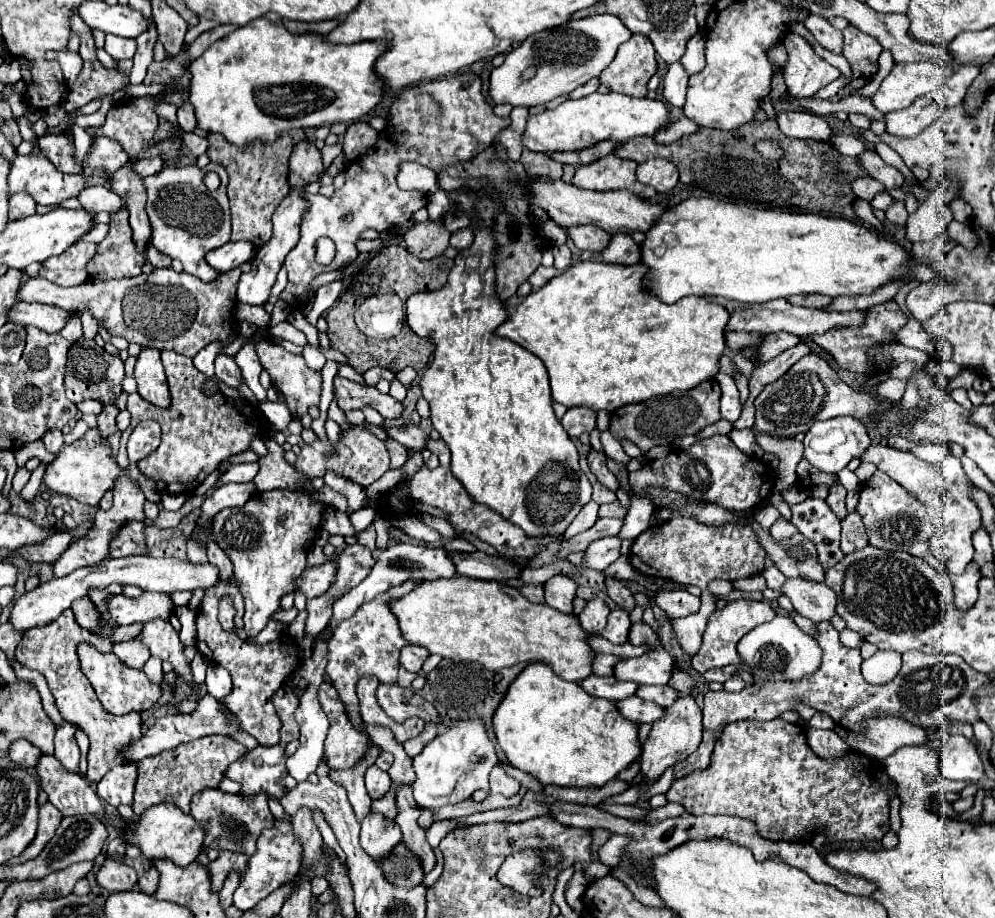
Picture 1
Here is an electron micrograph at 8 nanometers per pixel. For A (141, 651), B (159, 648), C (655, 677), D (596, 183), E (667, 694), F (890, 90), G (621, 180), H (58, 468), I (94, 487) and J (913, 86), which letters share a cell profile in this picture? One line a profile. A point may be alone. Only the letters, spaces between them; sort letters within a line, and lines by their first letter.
A
B
C
D G
E
F J
H I

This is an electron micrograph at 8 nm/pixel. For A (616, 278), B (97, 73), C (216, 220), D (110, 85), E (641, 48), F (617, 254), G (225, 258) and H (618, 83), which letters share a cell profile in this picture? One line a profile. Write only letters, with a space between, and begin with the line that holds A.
A
B D
C
E H
F
G

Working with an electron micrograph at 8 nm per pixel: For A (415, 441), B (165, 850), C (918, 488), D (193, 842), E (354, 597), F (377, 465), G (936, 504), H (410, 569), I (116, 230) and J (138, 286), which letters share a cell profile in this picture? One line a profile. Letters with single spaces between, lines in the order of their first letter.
A
B D
C G
E H
F
I
J

